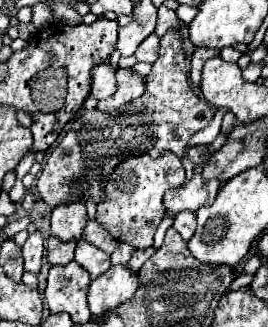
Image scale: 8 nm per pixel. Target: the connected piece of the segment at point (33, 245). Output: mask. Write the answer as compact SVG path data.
M34 232L28 236L26 244L22 246L22 254L24 254L24 270L38 274L40 266L42 266L42 252L44 252L44 238L40 232Z

